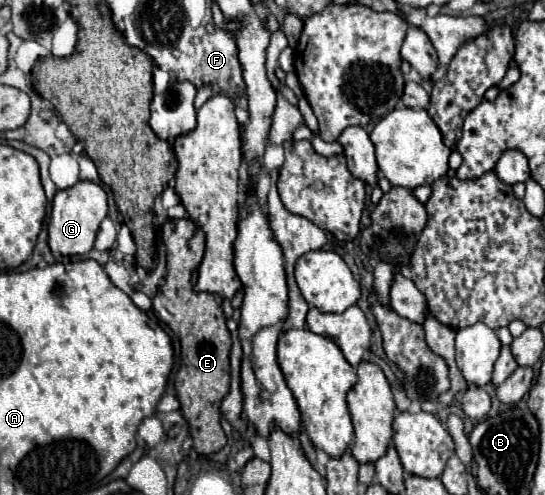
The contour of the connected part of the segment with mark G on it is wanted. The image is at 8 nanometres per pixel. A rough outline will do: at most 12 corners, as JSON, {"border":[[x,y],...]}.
{"border":[[93,181],[57,191],[48,245],[85,255],[107,217],[107,193]]}

